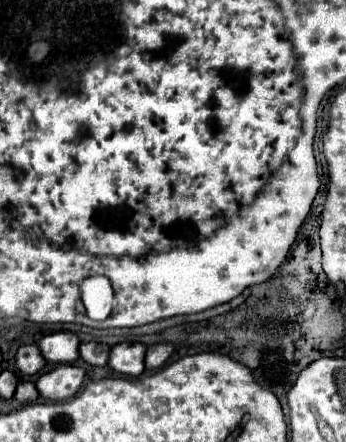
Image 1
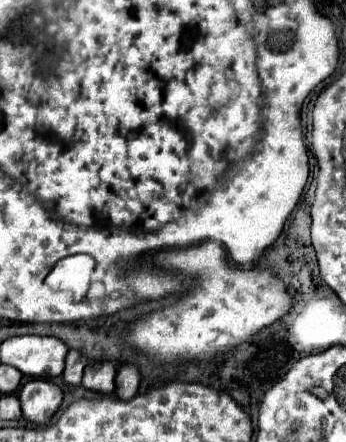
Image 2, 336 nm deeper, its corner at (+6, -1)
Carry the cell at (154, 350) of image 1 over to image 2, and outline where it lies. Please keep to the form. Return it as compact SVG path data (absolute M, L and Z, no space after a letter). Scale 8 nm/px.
M124 365L116 375L116 395L124 401L132 399L140 385L140 371L136 365Z

